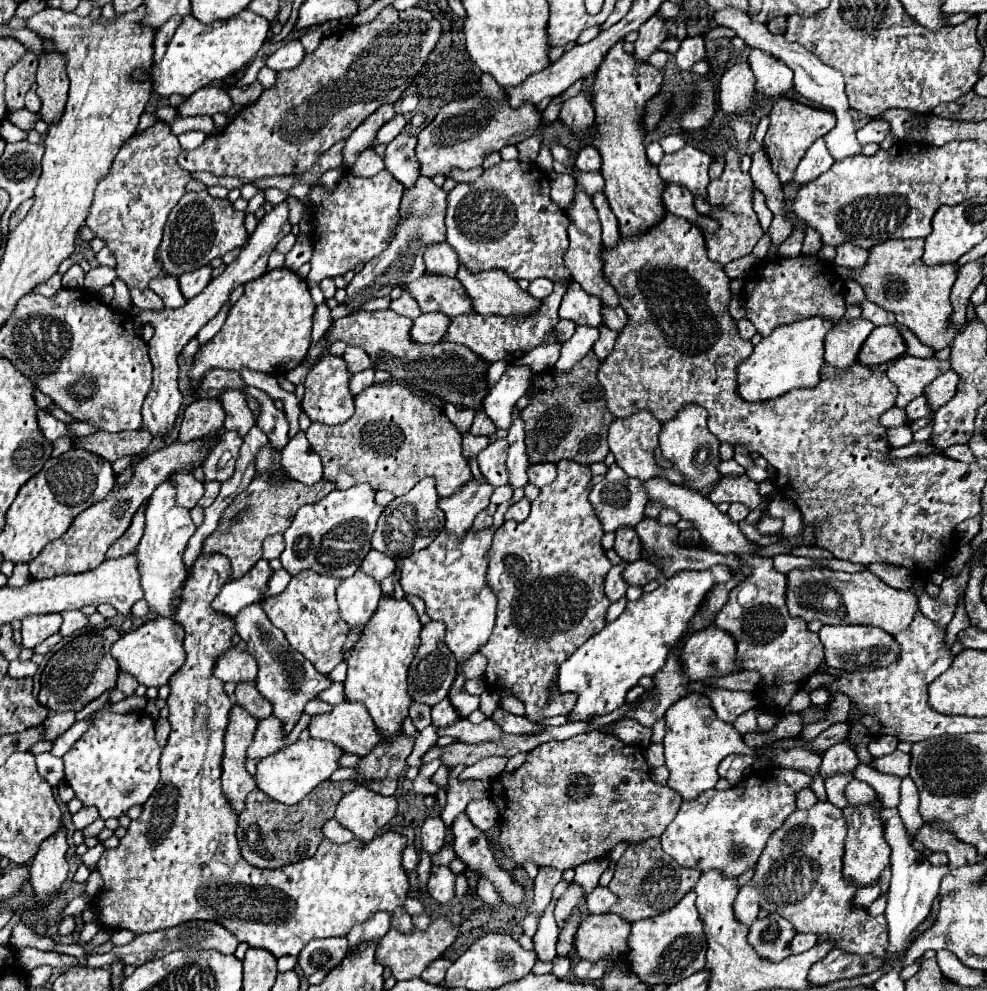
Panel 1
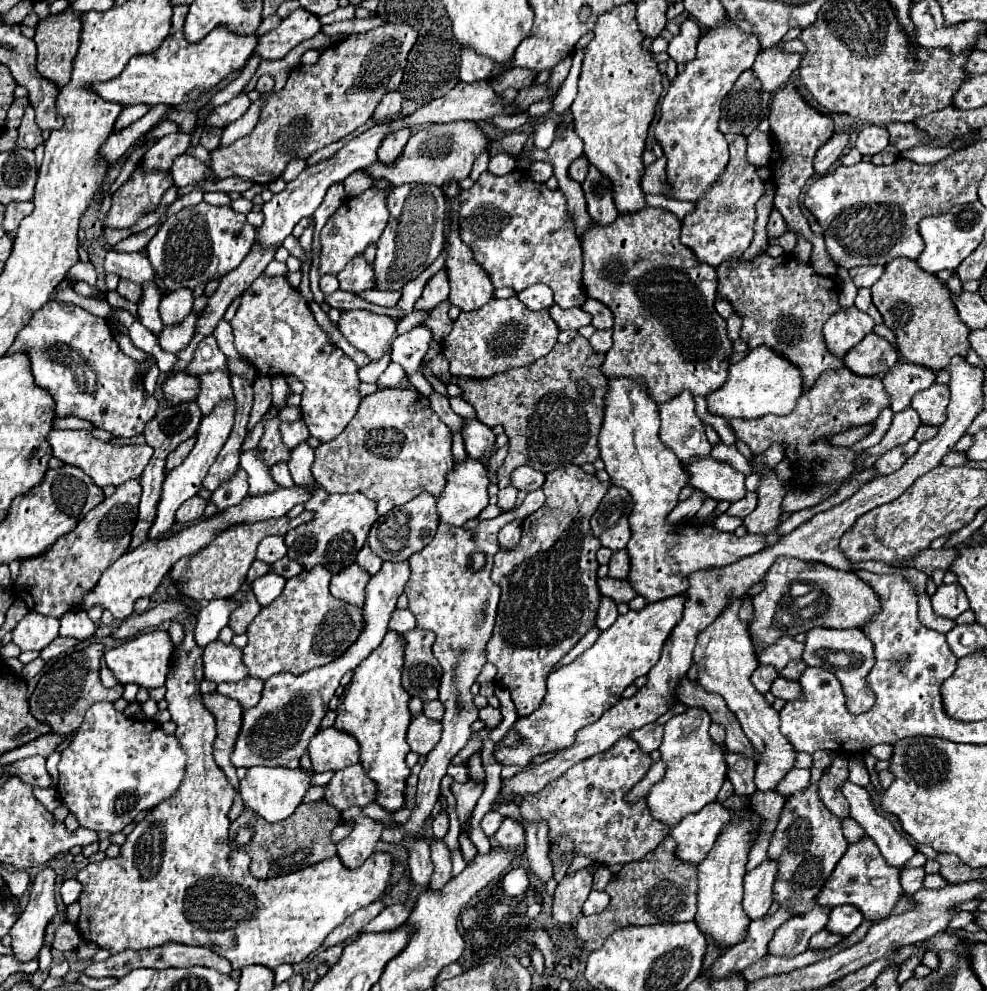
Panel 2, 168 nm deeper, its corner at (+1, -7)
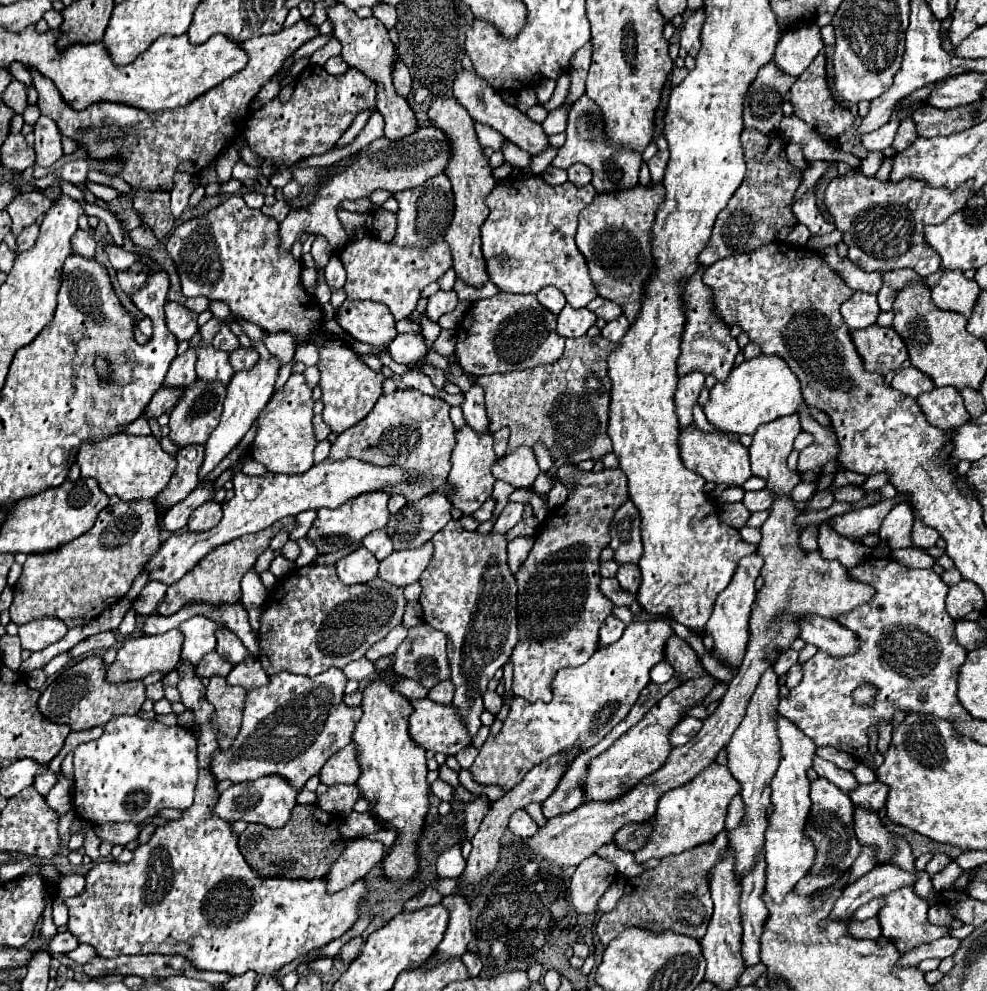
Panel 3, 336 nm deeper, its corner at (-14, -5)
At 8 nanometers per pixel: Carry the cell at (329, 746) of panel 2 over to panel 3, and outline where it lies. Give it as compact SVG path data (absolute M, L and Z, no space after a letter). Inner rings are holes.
M351 742L347 744L347 748L341 748L339 752L335 752L335 756L331 756L331 760L327 760L327 764L321 768L321 782L327 786L335 786L335 784L351 784L357 782L361 770L359 770L359 752L357 752L357 744Z

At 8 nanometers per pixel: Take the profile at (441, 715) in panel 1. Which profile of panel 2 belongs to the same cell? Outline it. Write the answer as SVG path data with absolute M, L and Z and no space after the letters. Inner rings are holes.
M428 700L428 702L424 702L424 714L432 720L442 720L444 706L440 706L440 700Z

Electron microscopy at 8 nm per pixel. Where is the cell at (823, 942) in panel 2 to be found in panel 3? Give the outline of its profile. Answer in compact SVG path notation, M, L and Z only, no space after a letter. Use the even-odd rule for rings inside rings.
M869 918L869 920L865 920L865 922L855 922L855 920L851 920L851 924L849 924L849 936L853 936L853 938L877 940L879 934L881 934L881 926L879 926L877 918Z

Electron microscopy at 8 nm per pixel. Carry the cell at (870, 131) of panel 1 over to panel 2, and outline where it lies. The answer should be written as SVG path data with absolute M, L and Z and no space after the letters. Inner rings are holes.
M866 124L856 138L856 148L864 156L874 156L882 152L886 146L888 146L888 130L884 126Z

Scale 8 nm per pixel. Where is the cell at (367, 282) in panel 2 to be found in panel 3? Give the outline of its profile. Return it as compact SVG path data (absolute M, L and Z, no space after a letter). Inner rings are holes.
M367 234L361 242L345 246L339 252L339 258L347 270L347 296L351 300L373 300L385 304L395 320L407 318L415 310L421 290L451 268L451 252L445 242L433 244L425 250L399 248L395 244L379 242L373 234Z

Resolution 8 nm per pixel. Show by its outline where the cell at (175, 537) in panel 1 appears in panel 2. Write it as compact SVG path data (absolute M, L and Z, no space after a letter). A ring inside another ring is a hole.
M228 398L228 400L220 402L220 404L216 404L216 408L212 410L212 414L208 414L208 416L202 418L202 424L198 428L196 444L194 444L192 452L186 456L186 460L178 468L174 468L172 472L166 474L162 498L160 498L160 504L158 504L156 522L150 528L148 540L160 540L160 538L168 536L168 532L176 524L176 516L174 514L176 514L178 506L182 506L182 502L186 502L188 498L192 498L194 494L198 494L198 490L202 486L202 480L208 474L208 468L214 464L218 452L222 450L222 446L226 444L226 440L230 436L230 430L234 426L234 416L236 416L236 402L234 402L234 398Z

